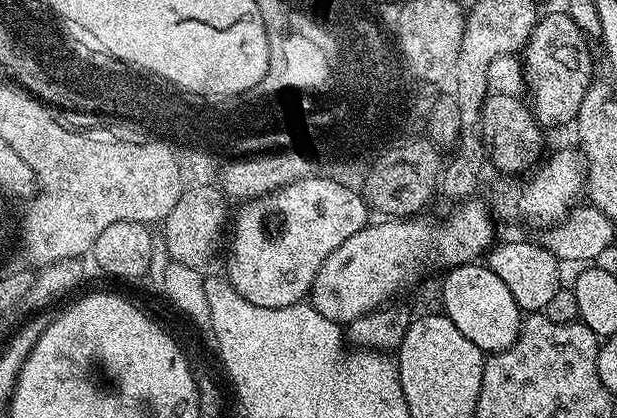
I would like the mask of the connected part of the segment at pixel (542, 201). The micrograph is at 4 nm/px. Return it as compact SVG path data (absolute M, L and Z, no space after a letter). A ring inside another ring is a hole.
M574 147L559 148L555 153L548 155L545 162L538 165L536 174L532 180L527 180L524 184L518 184L515 178L499 178L495 184L495 204L493 208L507 220L524 220L527 224L539 224L538 226L550 226L556 224L558 220L564 219L567 213L576 207L575 199L582 197L585 192L585 161Z

